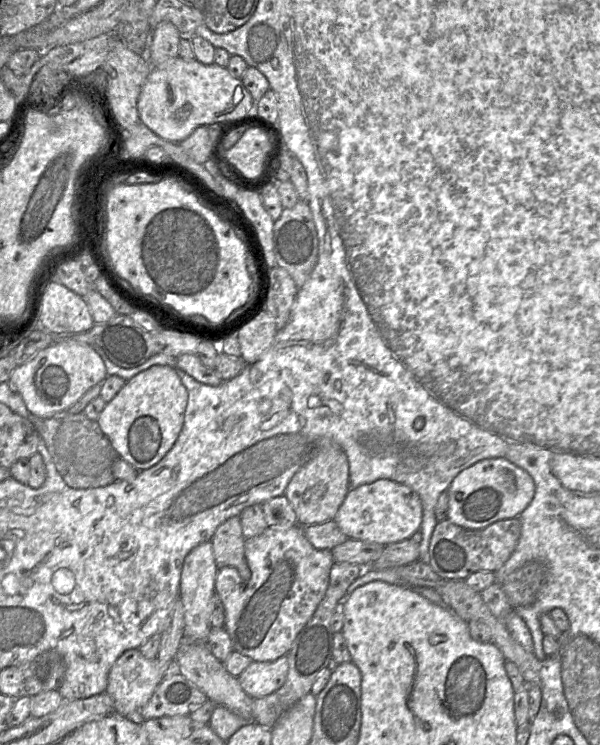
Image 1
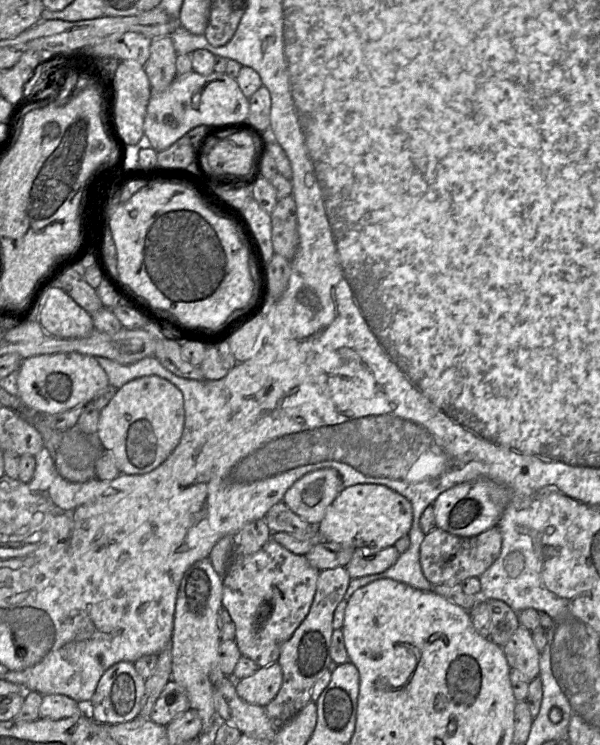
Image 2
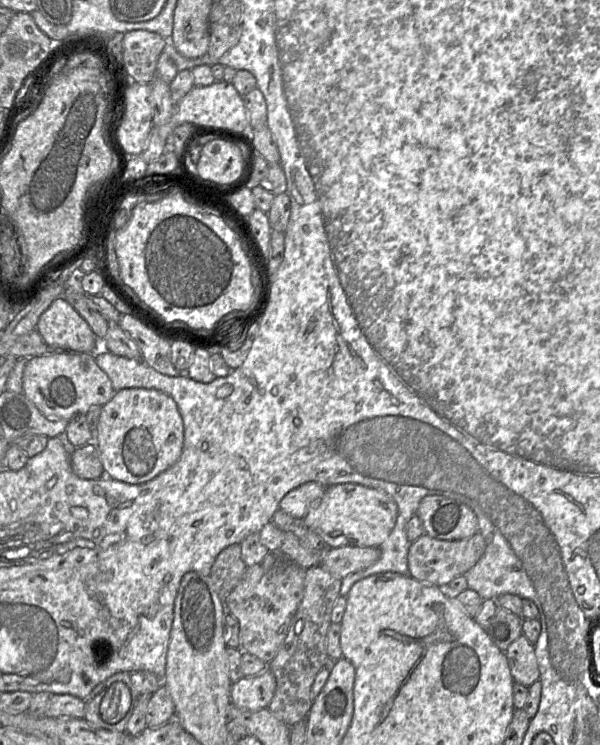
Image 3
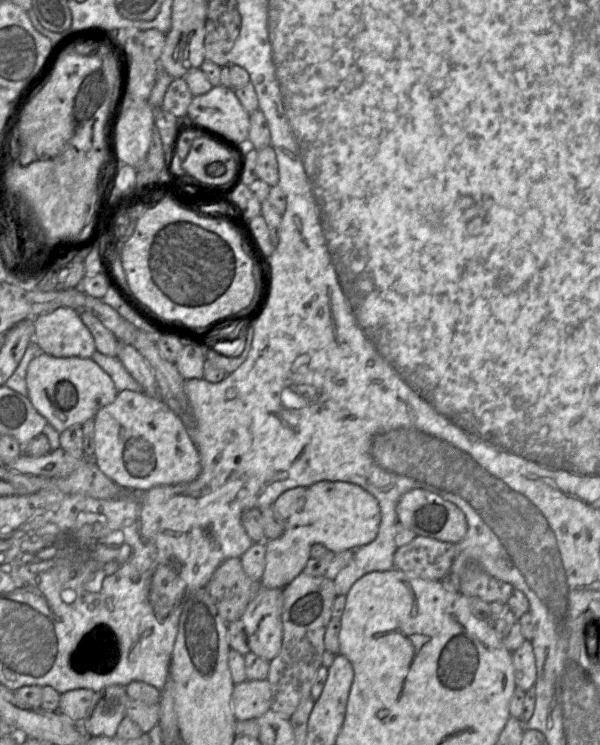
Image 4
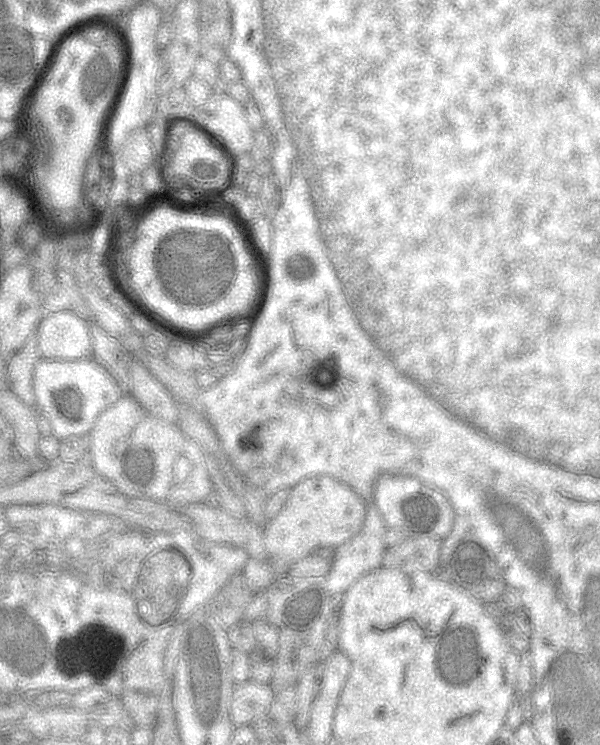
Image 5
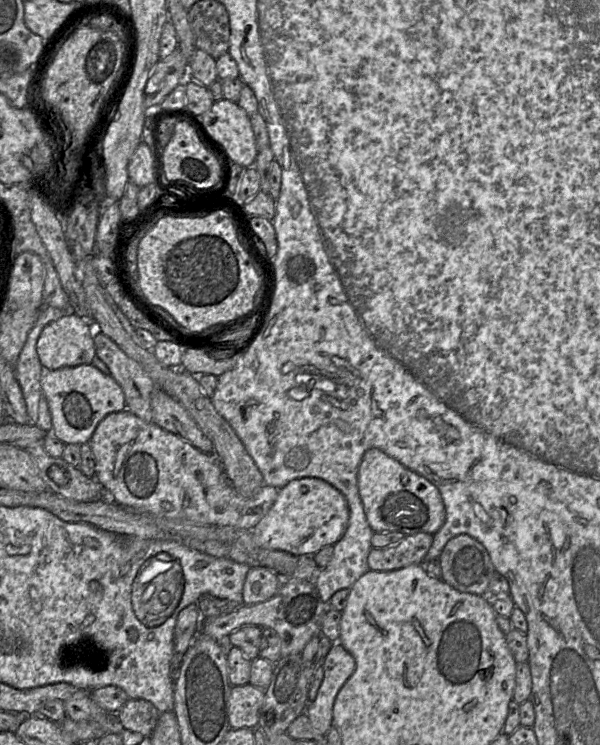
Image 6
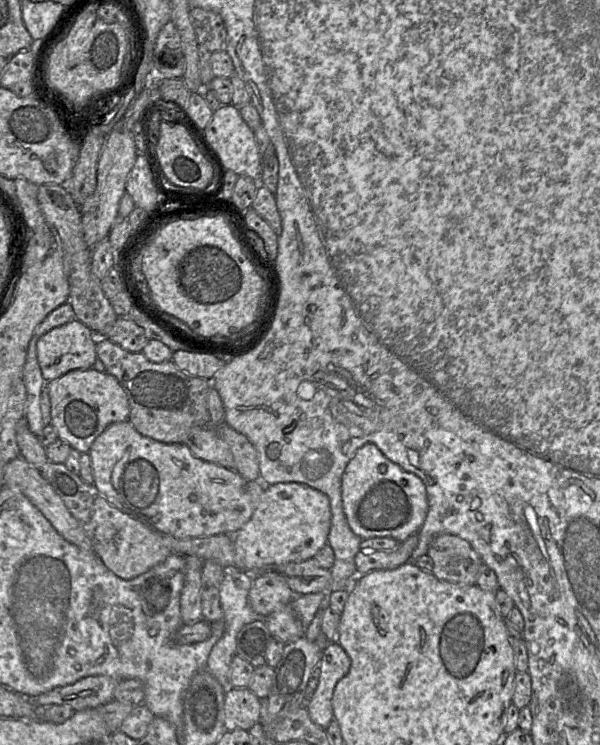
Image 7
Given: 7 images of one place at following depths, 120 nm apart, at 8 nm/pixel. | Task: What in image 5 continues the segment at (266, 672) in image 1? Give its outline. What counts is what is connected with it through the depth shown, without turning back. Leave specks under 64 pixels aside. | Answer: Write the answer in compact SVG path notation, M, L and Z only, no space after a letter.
M251 680L234 684L231 700L231 719L234 726L246 726L256 719L267 717L274 695L270 684L256 684Z

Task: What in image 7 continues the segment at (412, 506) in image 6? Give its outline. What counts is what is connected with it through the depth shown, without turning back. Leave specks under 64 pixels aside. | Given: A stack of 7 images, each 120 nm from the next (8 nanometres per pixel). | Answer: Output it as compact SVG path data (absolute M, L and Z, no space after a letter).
M367 443L357 450L342 476L342 507L352 531L362 540L390 537L398 542L417 534L428 512L424 482L389 460L380 449Z

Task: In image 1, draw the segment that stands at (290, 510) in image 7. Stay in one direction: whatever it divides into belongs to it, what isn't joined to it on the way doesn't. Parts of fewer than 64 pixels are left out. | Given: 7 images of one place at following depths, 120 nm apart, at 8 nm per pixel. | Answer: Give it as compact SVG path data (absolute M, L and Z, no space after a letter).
M379 479L350 489L333 520L349 539L387 546L410 539L420 531L422 516L422 503L414 490L389 479Z

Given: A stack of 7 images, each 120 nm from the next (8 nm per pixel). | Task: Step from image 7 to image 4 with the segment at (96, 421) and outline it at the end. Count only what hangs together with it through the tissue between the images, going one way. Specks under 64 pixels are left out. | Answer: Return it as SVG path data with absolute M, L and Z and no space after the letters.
M40 349L40 354L36 356L28 365L26 373L26 383L28 389L28 398L30 399L33 406L48 421L48 423L50 423L60 434L72 425L75 424L83 425L87 420L94 418L97 412L101 408L111 404L115 400L118 393L111 377L91 358L80 358L80 357L57 358L41 352L41 349Z

